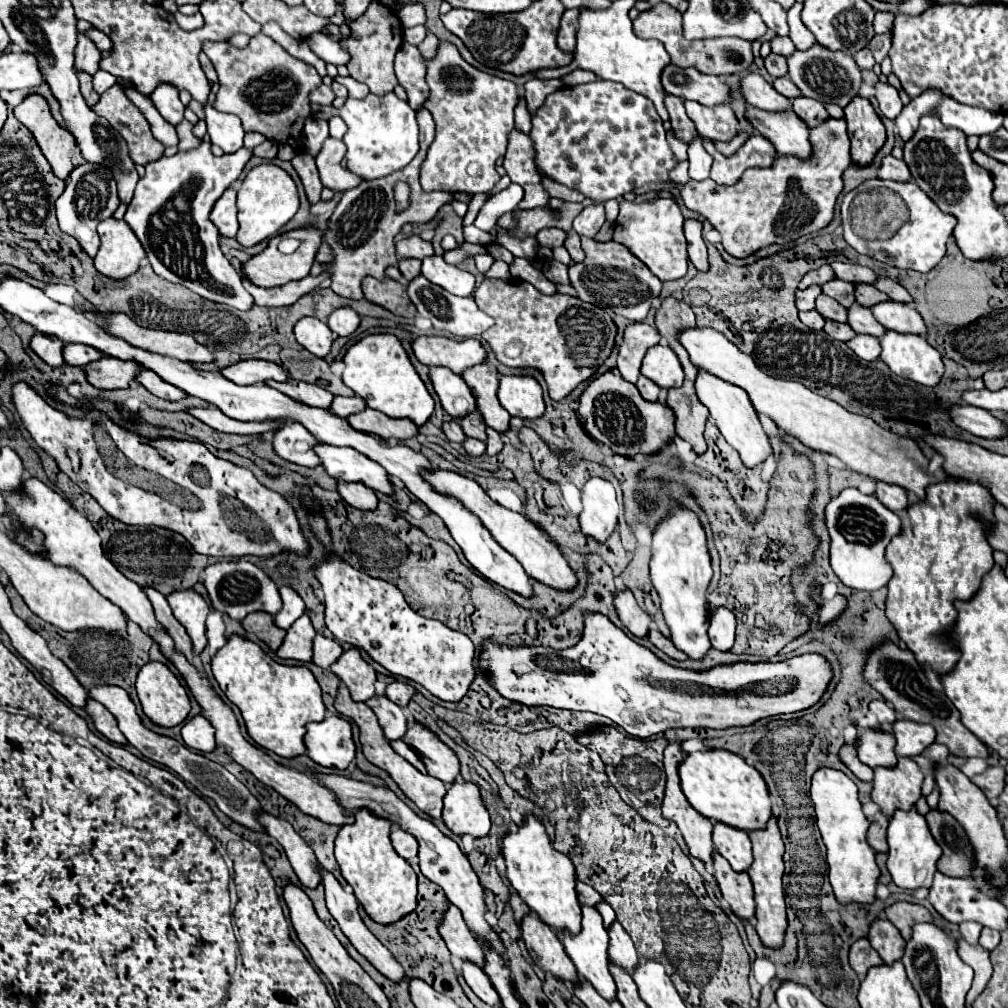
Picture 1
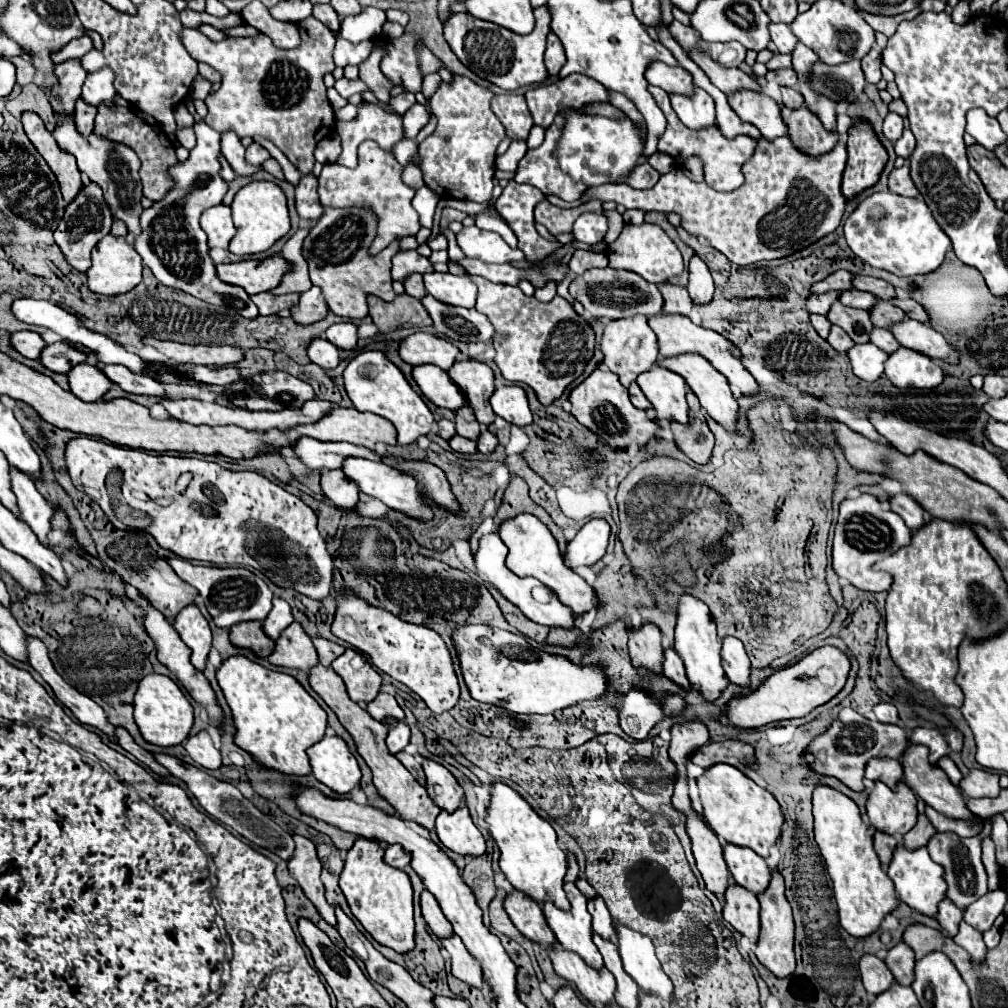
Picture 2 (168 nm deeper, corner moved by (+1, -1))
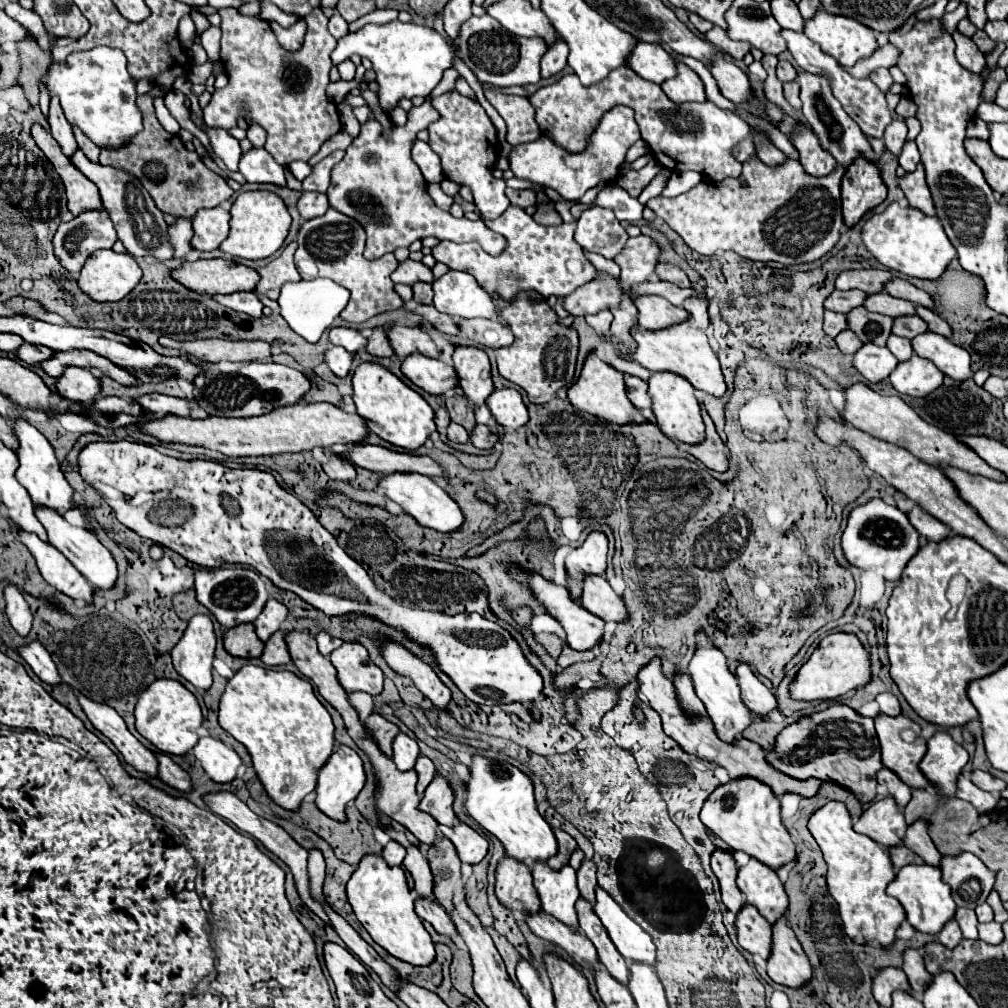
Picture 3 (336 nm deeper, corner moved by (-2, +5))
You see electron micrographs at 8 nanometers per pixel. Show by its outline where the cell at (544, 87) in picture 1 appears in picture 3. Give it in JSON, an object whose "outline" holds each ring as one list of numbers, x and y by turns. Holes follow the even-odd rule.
{"outline":[[630,68,612,70,594,86,582,86,576,74,566,74,558,82,536,90,530,96,530,102,536,110,536,122,540,124,542,134,568,148,568,152,584,150,586,136,596,128,602,114,614,108,614,104,624,104,636,112,636,124,640,126,642,140,662,166,666,154,676,164,678,172,696,170,714,182,736,178,742,172,742,164,732,156,732,148,748,136,750,126,740,116,720,110,712,102,674,104,658,84,636,76]]}

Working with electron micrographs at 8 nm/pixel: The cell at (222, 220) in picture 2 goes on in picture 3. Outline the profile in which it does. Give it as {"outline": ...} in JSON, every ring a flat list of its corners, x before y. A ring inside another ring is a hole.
{"outline":[[222,206,202,208,194,216,194,238,192,246,196,250,214,250,230,232,230,212]]}

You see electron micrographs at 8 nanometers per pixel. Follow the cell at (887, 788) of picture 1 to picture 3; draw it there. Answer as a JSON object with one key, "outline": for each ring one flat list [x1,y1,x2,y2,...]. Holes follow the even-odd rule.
{"outline":[[892,796,872,802,872,806,854,824,854,830,870,836,880,846,898,846,908,830,904,808,900,808,896,800,892,800]]}

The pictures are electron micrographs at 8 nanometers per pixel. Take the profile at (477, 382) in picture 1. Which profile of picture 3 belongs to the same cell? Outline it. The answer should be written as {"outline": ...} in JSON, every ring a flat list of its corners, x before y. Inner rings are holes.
{"outline":[[458,346,454,352,454,370,460,380,460,388,474,406,484,406,486,398,494,390,490,360,484,350,472,346]]}

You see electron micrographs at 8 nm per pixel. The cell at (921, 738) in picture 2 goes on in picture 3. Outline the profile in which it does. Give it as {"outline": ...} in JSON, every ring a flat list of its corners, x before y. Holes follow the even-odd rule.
{"outline":[[936,732,928,740,928,752,920,762,922,774,938,786,938,794,952,798,956,792,956,776,968,762,968,752,954,742,948,732]]}

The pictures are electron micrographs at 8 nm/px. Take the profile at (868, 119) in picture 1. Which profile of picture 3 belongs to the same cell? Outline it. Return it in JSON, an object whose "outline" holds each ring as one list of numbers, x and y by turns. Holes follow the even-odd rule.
{"outline":[[864,156,856,160,856,164,850,164,844,178,842,178,842,212,846,226,854,226,864,212,878,206,886,198,886,184,882,182,882,172,878,164,868,164]]}

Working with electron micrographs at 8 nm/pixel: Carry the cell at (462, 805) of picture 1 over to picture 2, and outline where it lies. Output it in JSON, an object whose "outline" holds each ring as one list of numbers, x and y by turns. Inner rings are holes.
{"outline":[[461,806,453,814,439,812,435,832,447,850,461,856,481,856,485,854,485,838,471,822,469,810]]}

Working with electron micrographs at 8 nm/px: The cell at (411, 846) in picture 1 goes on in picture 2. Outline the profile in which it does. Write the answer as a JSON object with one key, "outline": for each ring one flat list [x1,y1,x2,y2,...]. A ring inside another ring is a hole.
{"outline":[[387,846,387,850,385,850,385,864,403,870,409,864,409,860,411,860,409,854,405,854,405,850,401,850,401,846]]}

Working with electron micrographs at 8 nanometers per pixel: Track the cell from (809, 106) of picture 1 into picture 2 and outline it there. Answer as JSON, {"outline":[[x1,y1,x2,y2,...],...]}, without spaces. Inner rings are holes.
{"outline":[[805,106,801,110,793,110,787,118,787,136,793,146,807,156,827,154,839,140,837,134,829,134]]}

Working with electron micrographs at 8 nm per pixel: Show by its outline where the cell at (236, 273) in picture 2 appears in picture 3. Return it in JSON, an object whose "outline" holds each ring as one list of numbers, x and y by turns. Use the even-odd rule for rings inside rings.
{"outline":[[224,258,184,262,180,268,172,270,172,276,186,288,206,294,256,290,256,284,260,280,260,274,254,268]]}

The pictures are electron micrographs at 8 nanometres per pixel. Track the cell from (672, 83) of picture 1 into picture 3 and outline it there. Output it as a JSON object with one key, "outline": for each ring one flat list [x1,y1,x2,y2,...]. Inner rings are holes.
{"outline":[[640,42,632,50,628,58,628,66,638,76,652,80,656,84,662,84,664,80,676,76,676,60,662,46,654,46,646,42]]}

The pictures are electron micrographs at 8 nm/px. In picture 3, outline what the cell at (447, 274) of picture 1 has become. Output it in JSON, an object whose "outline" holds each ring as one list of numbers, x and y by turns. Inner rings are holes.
{"outline":[[448,270,432,282,432,290,434,306,440,312,462,318,496,318,492,298,484,292,484,288,480,288,480,284,476,284,476,280,472,280,472,274,468,272]]}

